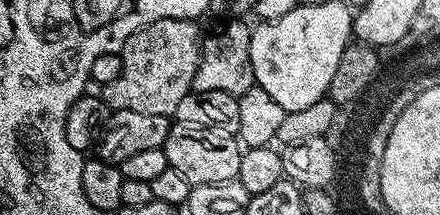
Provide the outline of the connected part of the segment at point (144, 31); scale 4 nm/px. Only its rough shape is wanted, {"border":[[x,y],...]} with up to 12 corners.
{"border":[[142,26],[101,88],[113,112],[174,115],[191,93],[204,31]]}

